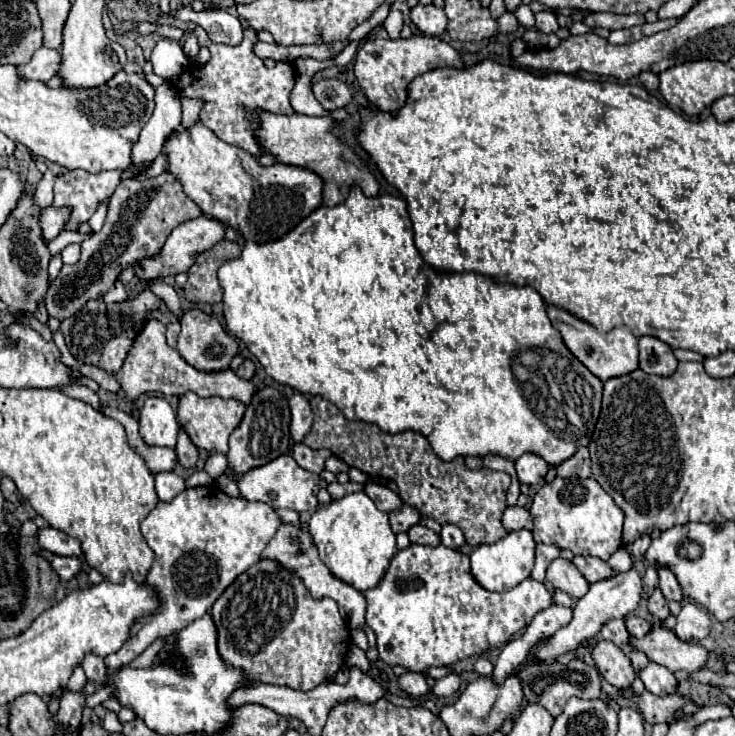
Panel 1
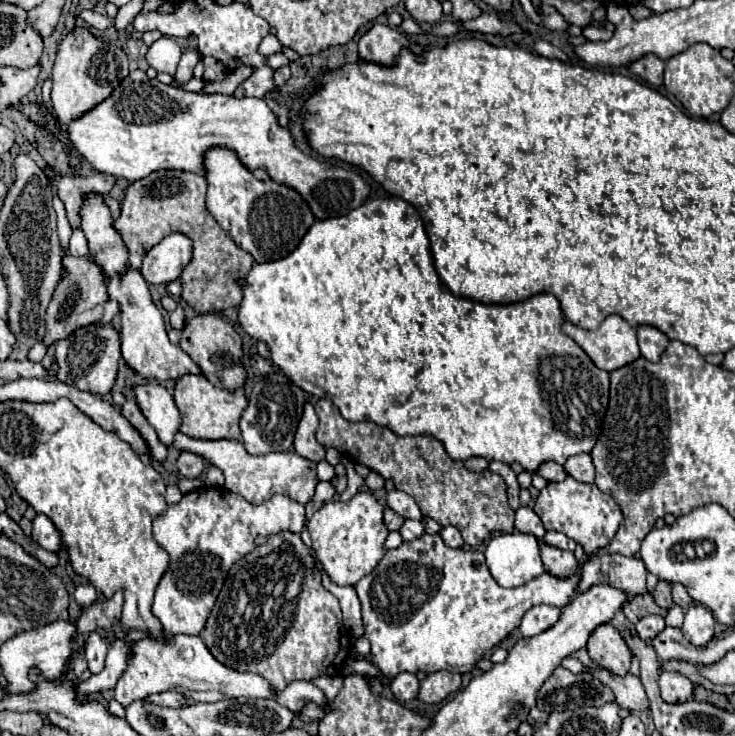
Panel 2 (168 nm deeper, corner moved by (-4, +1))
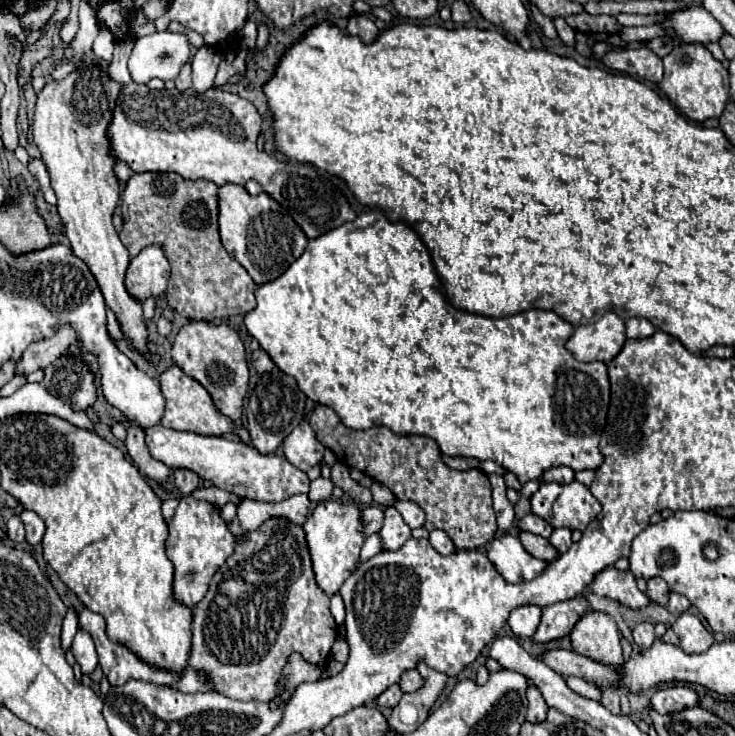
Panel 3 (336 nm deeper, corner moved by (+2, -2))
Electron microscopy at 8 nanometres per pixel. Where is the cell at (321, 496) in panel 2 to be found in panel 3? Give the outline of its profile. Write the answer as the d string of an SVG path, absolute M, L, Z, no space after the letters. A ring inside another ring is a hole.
M319 477L319 479L311 481L309 499L317 505L317 503L321 503L321 501L327 501L327 499L331 497L331 491L333 491L333 483L331 483L331 479Z

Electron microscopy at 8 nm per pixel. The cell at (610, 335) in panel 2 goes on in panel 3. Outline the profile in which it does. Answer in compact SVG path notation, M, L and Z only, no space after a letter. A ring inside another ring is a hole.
M609 311L597 323L577 327L565 347L579 361L609 363L621 351L625 339L625 321Z

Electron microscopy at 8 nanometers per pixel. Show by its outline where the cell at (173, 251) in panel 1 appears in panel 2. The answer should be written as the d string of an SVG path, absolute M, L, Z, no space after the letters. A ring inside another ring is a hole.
M173 232L145 254L141 276L151 284L167 284L181 276L191 256L193 240L181 232Z

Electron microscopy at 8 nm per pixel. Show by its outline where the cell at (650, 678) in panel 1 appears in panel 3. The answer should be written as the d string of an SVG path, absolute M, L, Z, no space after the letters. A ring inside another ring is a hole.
M685 685L659 689L651 697L651 707L661 715L677 713L677 711L683 711L683 709L695 707L695 705L699 705L699 695Z

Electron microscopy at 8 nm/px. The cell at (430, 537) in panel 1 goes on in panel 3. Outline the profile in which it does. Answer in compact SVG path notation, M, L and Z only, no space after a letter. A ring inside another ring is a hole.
M395 507L385 509L385 519L379 537L381 537L383 551L397 551L399 547L405 545L407 539L411 539L411 529L407 527L399 511L395 511Z

